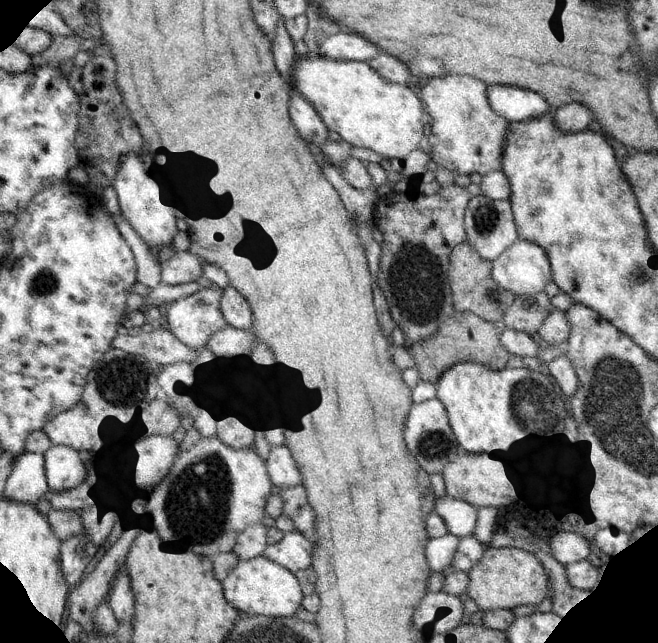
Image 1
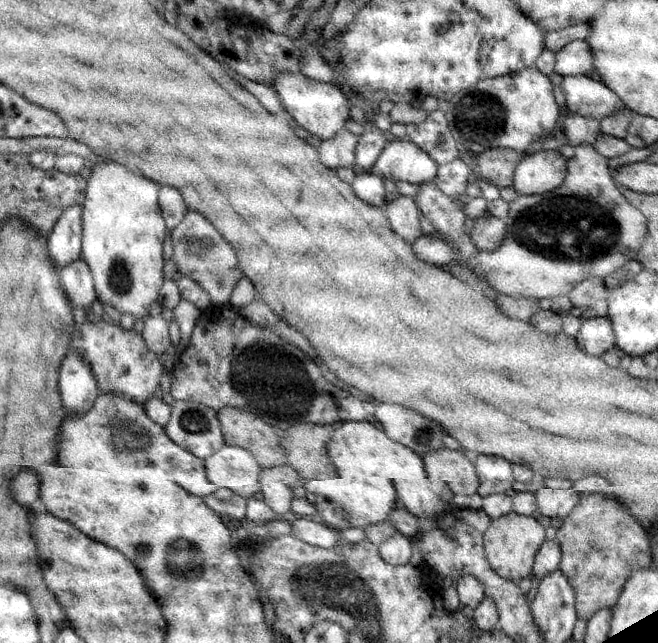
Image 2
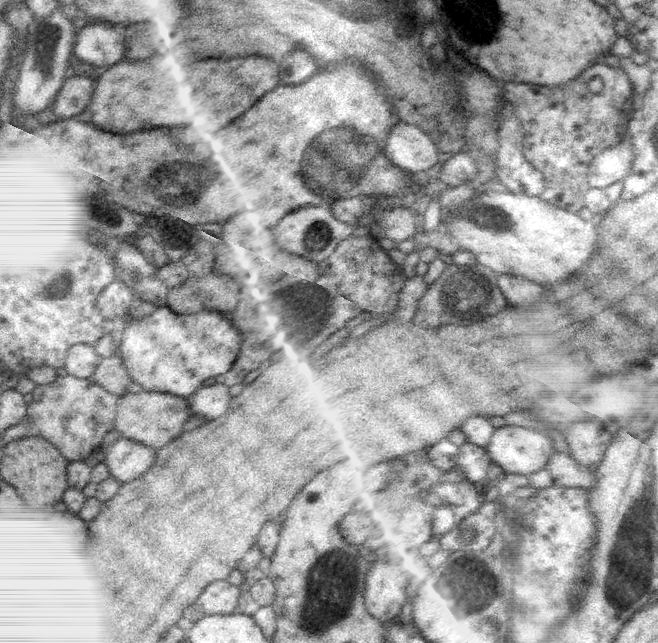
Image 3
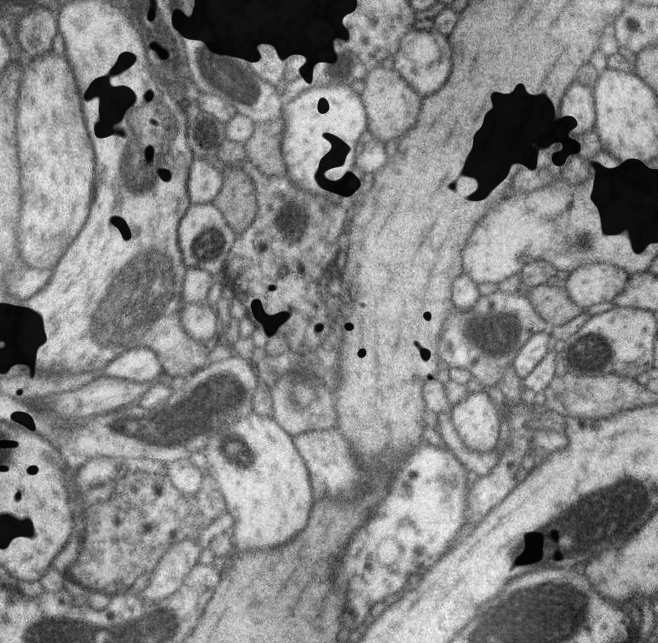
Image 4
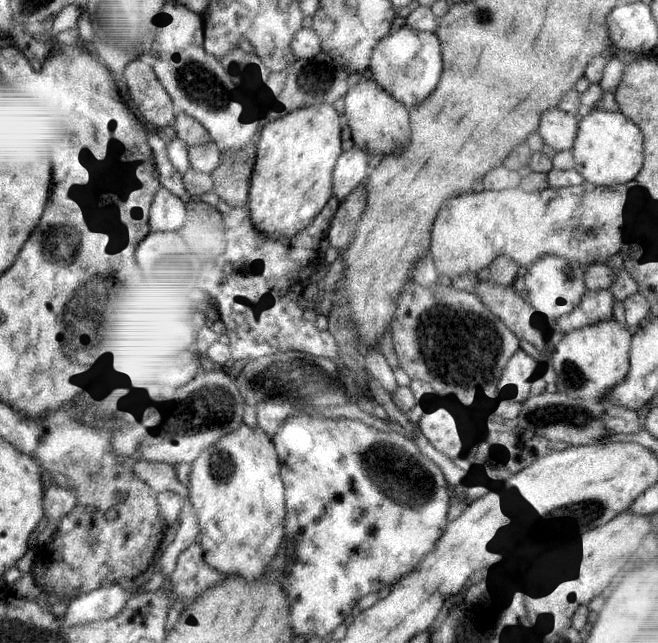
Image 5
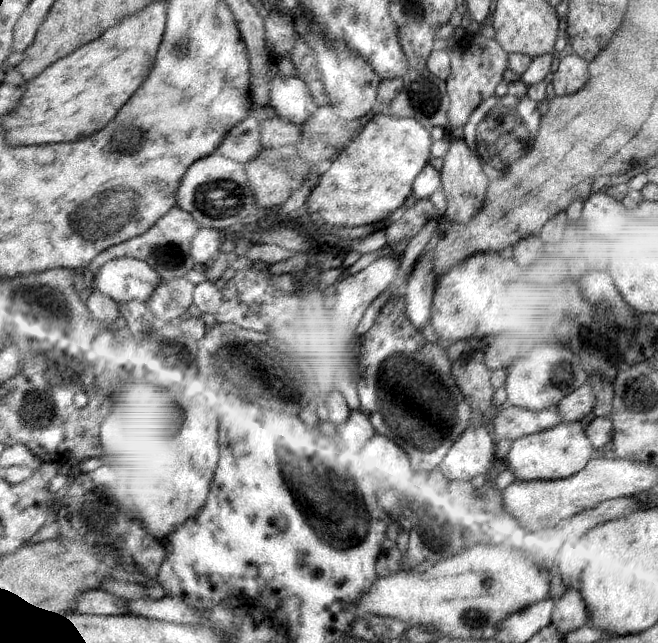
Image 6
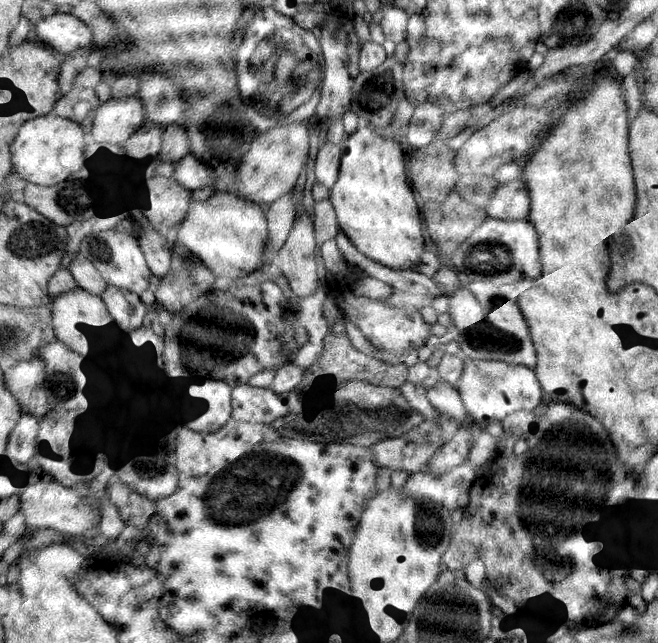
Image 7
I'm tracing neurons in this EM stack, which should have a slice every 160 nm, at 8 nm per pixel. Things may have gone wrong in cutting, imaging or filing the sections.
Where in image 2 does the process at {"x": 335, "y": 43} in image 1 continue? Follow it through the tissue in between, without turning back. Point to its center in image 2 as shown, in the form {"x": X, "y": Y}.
{"x": 63, "y": 245}

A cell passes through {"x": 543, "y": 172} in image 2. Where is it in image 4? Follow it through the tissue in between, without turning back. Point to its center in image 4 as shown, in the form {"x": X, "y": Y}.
{"x": 593, "y": 285}

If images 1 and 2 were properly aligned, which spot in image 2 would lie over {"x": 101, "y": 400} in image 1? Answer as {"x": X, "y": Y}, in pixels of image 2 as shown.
{"x": 502, "y": 103}

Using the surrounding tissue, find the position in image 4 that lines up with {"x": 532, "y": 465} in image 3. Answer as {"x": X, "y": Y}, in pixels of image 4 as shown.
{"x": 490, "y": 447}

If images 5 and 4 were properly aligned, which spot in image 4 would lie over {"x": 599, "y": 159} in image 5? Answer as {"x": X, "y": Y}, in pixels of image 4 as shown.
{"x": 625, "y": 135}

